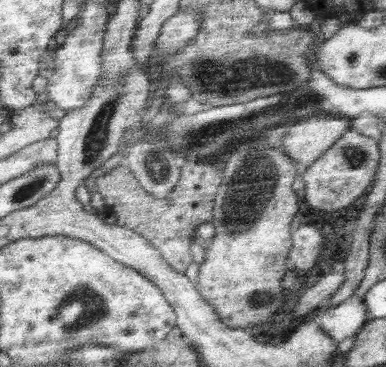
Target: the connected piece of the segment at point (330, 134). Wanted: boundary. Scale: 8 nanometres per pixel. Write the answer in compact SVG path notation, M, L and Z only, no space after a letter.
M315 113L291 126L282 139L280 150L292 160L298 160L305 170L351 130L352 122L333 113Z

